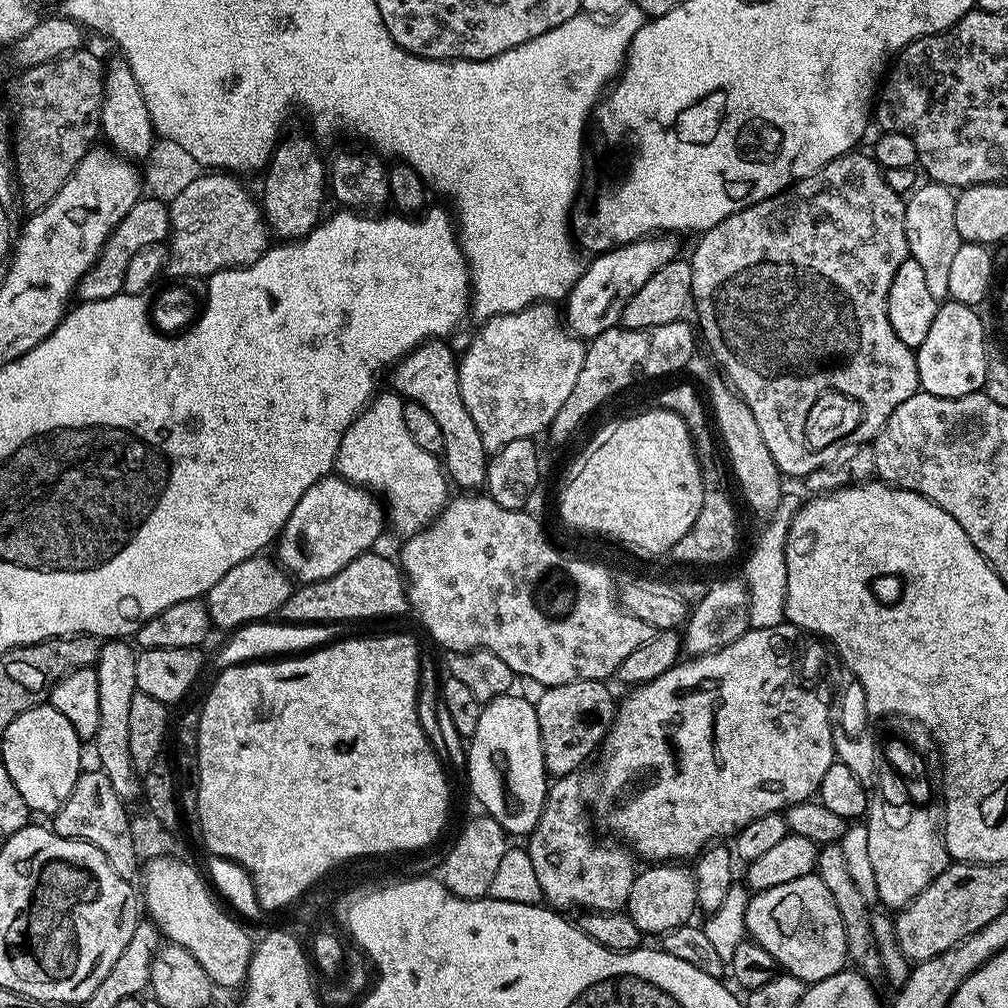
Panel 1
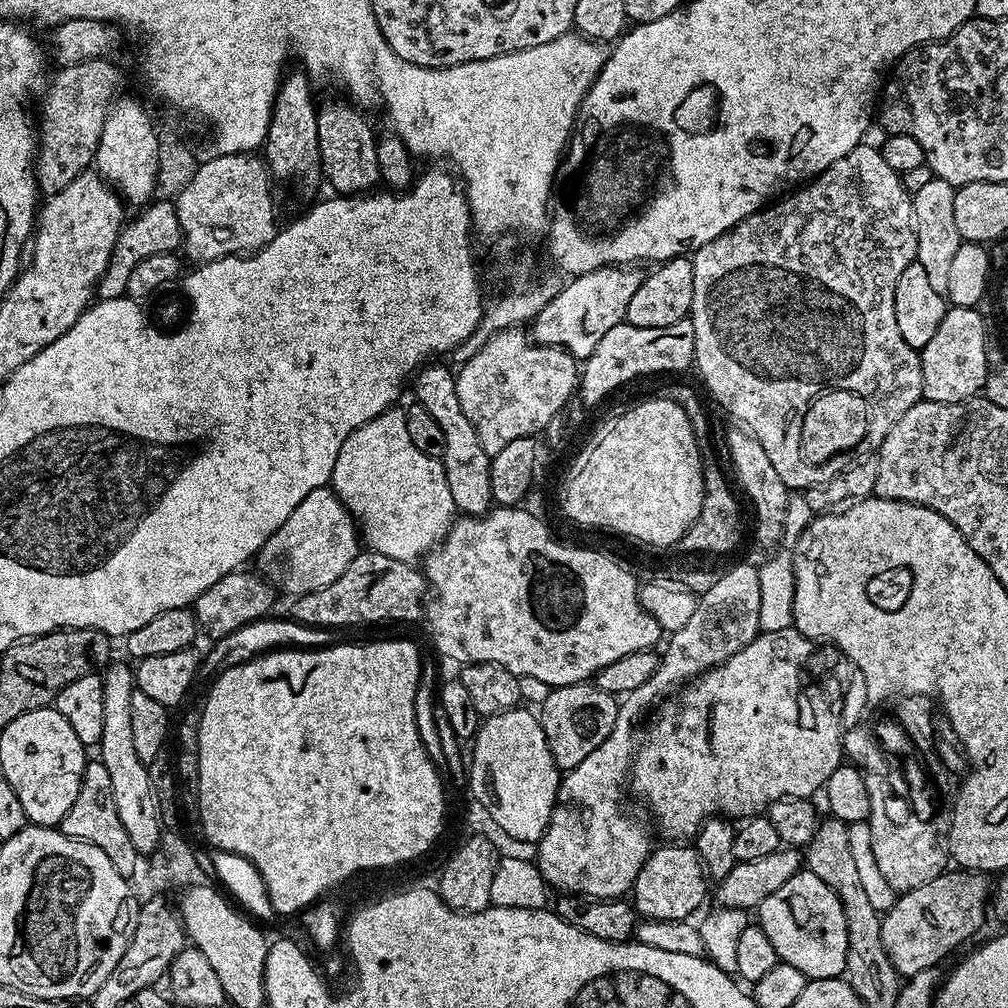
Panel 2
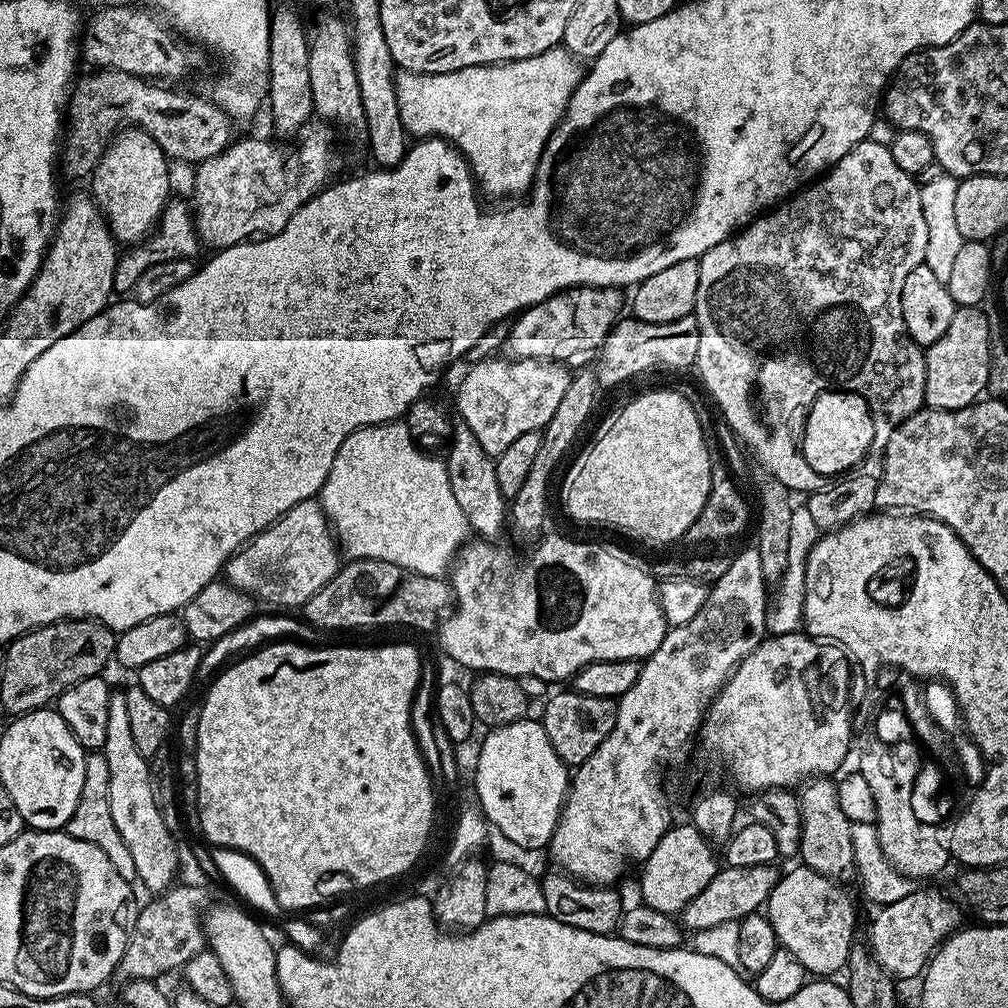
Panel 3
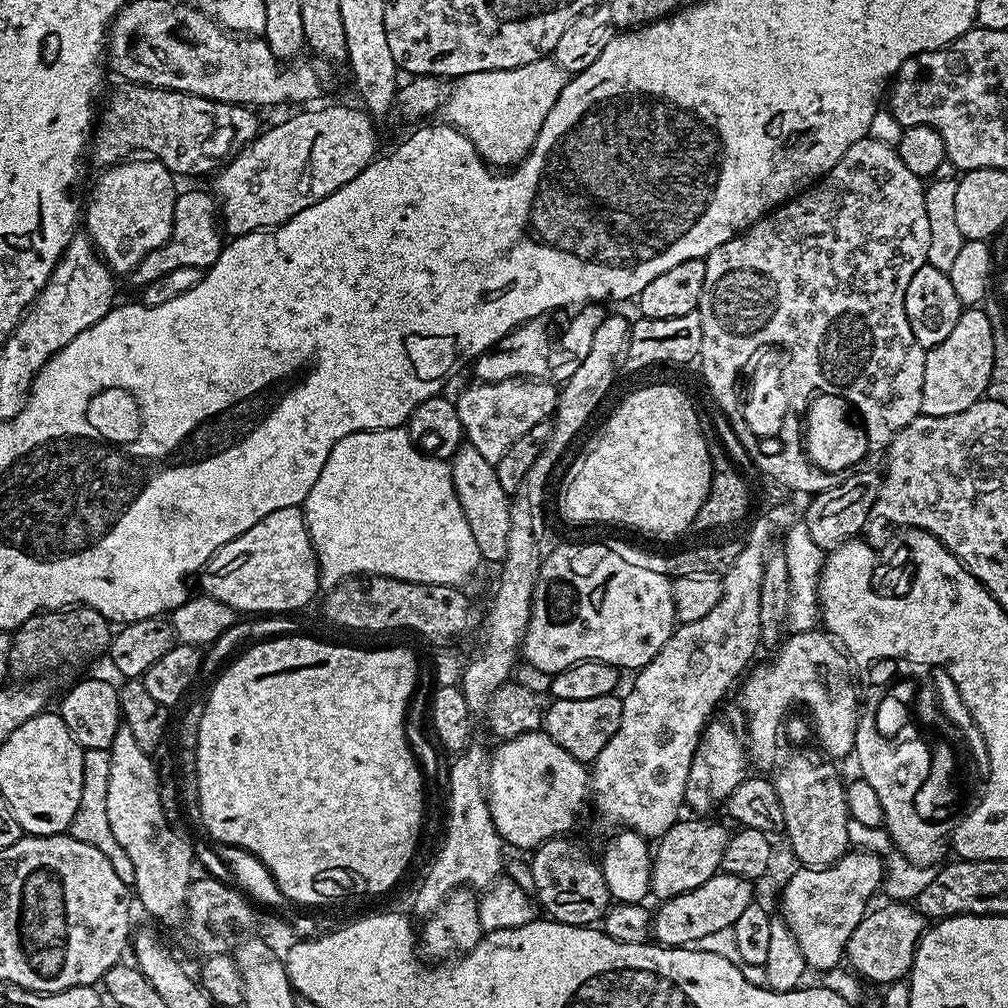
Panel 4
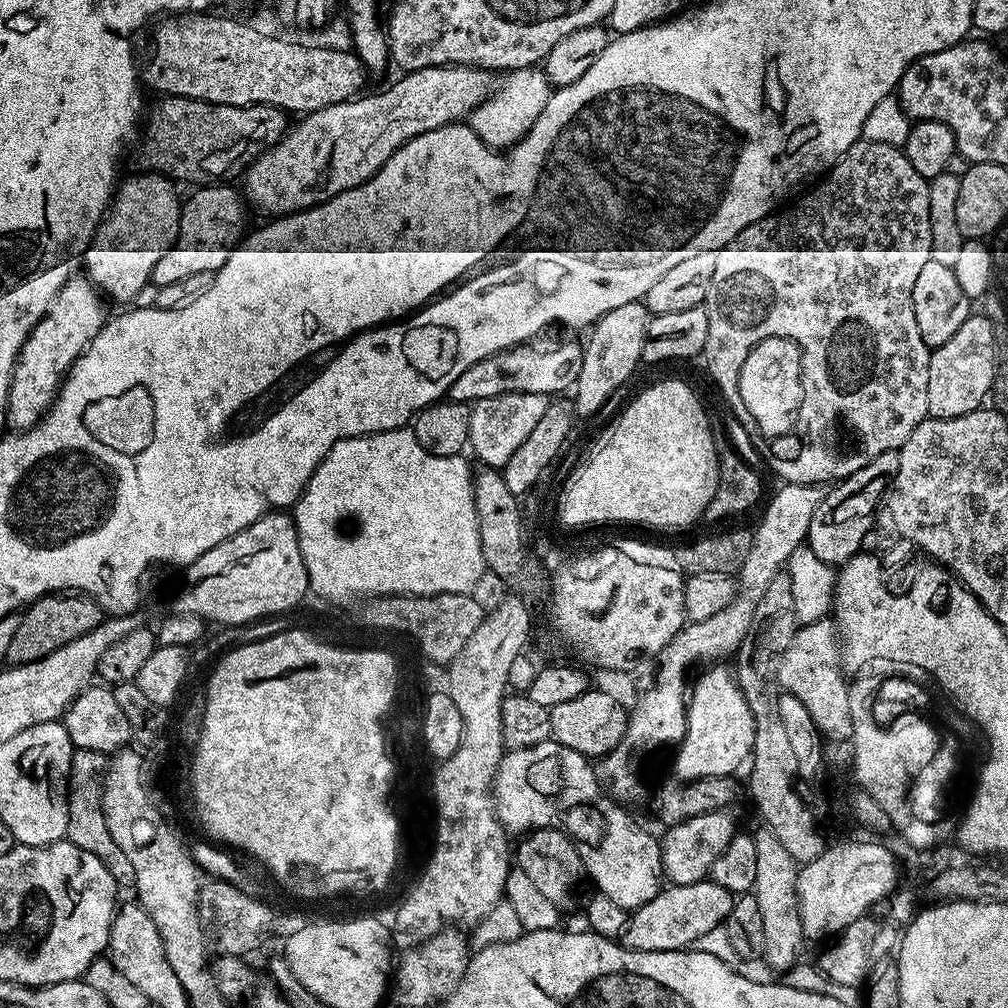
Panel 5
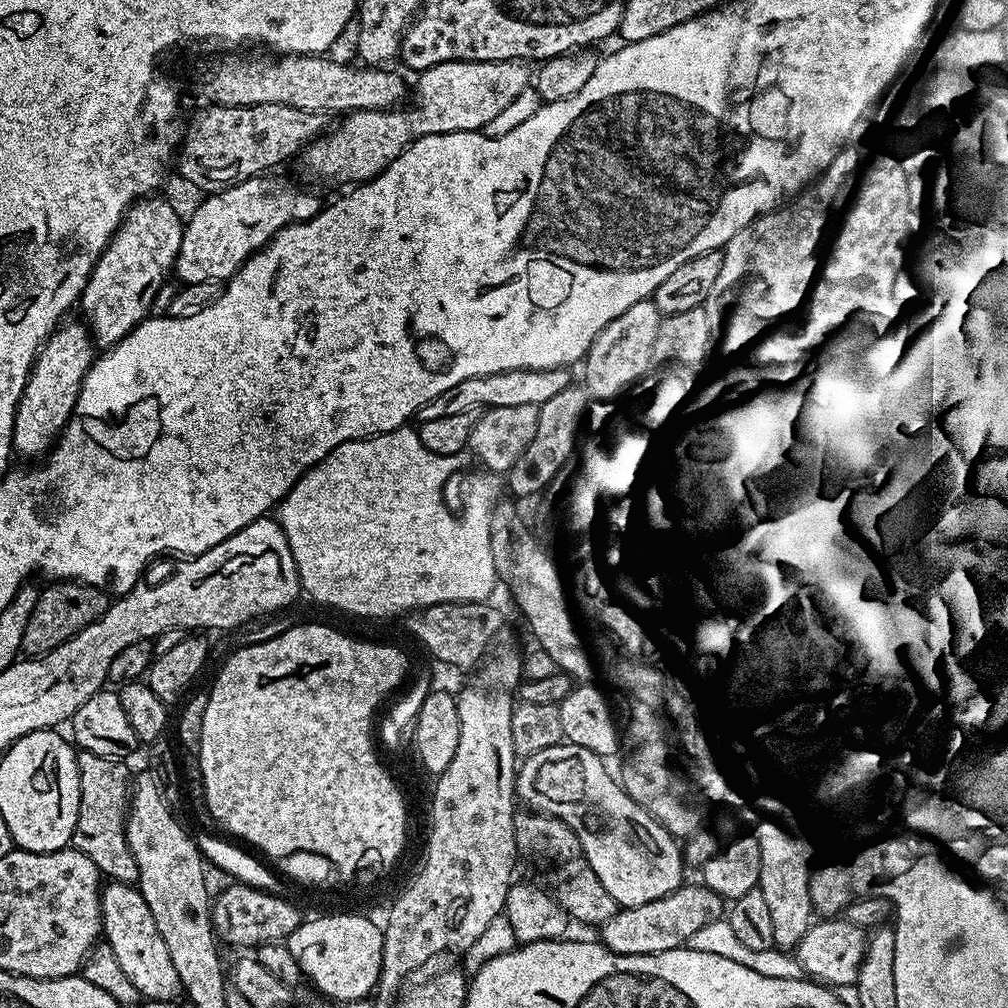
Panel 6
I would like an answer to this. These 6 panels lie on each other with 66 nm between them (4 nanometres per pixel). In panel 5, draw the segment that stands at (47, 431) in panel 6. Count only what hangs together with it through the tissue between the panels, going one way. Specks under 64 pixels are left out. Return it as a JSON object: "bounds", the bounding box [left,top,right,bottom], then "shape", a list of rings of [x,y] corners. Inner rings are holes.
{"bounds":[3,274,110,432],"shape":[[[84,274],[69,276],[58,294],[54,294],[46,314],[34,330],[30,330],[12,371],[3,421],[12,432],[25,432],[32,428],[52,407],[68,369],[109,319],[110,311],[103,302],[96,285]]]}

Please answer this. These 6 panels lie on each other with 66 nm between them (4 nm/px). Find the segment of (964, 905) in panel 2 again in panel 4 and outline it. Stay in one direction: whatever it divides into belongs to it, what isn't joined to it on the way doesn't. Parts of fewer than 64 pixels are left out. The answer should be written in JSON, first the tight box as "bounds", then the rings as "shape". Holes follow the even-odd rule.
{"bounds":[846,902,926,986],"shape":[[[888,902],[885,905],[885,908],[873,907],[846,938],[851,971],[865,981],[873,980],[879,986],[903,981],[911,973],[916,947],[926,931],[926,917],[917,912],[911,903]]]}

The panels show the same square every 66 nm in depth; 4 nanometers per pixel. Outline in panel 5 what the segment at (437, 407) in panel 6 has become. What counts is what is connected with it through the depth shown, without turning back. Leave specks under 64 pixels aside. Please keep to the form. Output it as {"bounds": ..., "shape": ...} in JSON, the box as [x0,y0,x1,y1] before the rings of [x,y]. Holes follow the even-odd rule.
{"bounds":[447,343,583,405],"shape":[[[578,343],[564,344],[561,348],[552,348],[549,352],[539,352],[536,346],[517,346],[507,352],[499,352],[493,356],[474,362],[458,378],[454,378],[448,387],[447,399],[453,404],[471,405],[482,398],[506,396],[510,392],[525,392],[526,394],[542,394],[552,398],[575,385],[578,374],[582,370],[583,347]]]}

